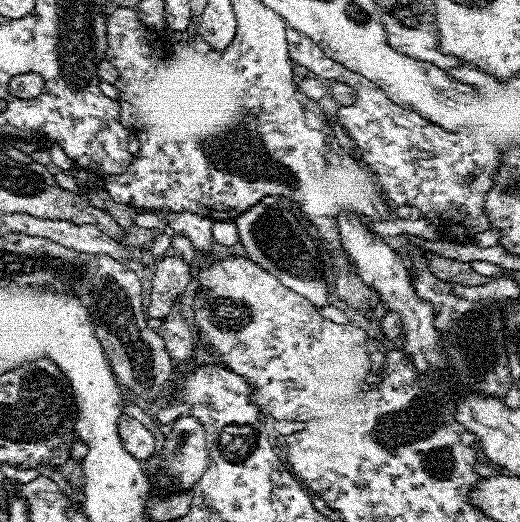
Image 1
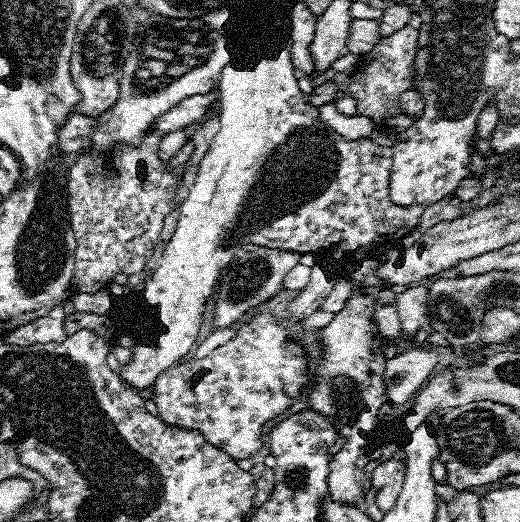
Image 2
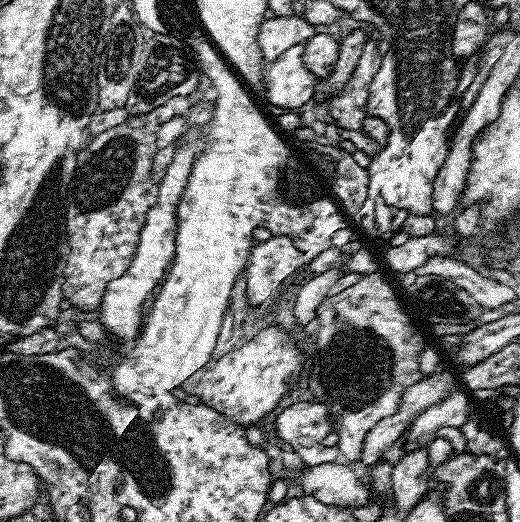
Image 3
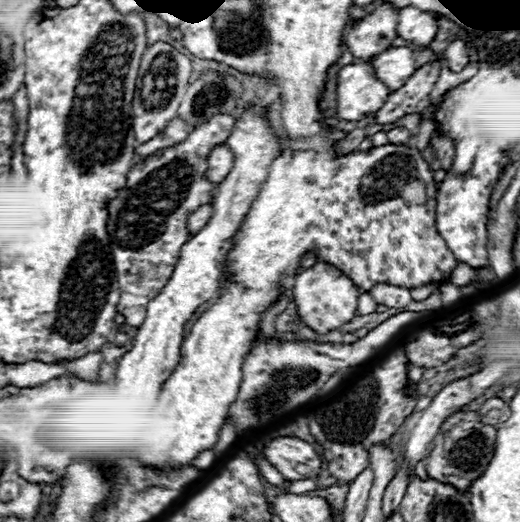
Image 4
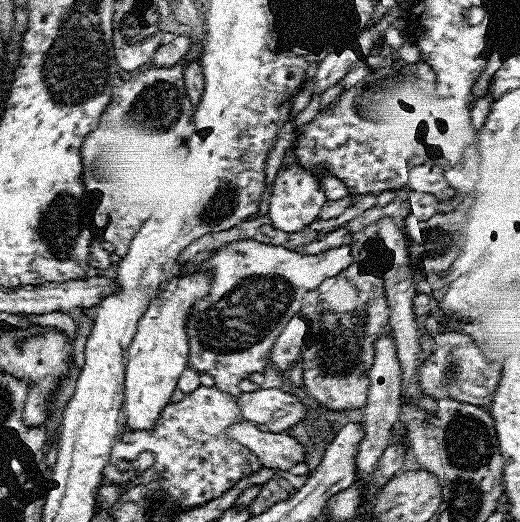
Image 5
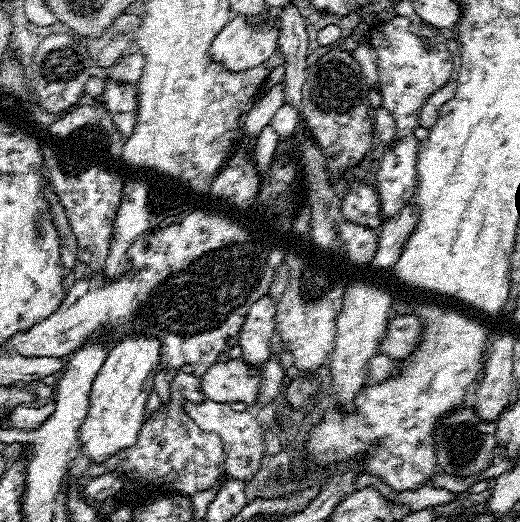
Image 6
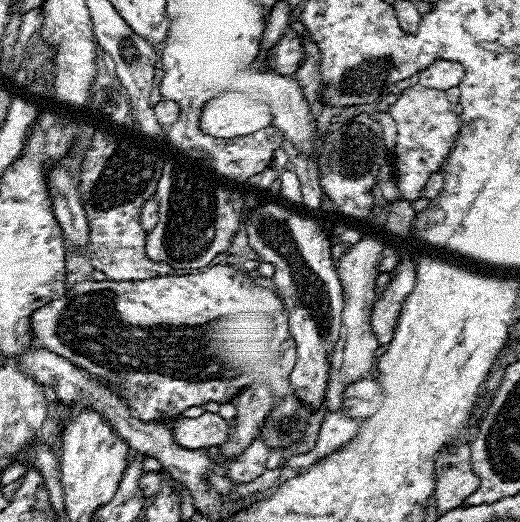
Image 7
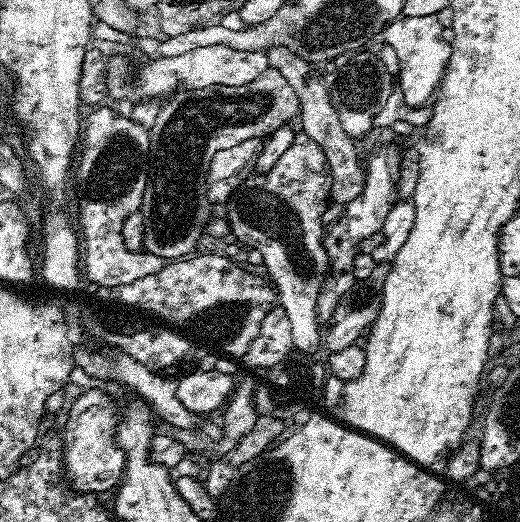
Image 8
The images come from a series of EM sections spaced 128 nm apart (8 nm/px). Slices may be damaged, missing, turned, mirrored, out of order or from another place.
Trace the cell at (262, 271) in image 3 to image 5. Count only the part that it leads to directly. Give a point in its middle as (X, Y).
(296, 199)

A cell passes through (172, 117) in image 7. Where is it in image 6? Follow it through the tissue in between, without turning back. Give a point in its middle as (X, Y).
(128, 70)

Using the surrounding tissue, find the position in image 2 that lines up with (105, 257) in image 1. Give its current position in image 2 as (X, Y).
(431, 293)

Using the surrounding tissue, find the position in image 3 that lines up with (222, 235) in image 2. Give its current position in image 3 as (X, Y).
(237, 232)

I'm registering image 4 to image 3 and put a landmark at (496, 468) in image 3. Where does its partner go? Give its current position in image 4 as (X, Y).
(467, 511)

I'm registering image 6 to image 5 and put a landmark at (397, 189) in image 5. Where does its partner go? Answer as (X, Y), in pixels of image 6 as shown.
(342, 202)

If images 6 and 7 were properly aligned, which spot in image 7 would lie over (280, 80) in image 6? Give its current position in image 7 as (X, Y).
(292, 146)

